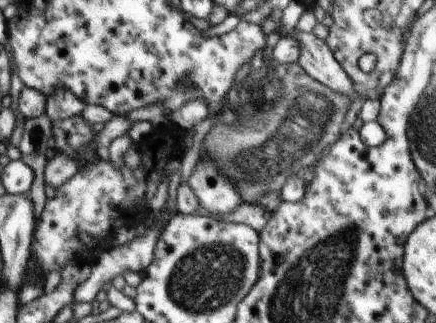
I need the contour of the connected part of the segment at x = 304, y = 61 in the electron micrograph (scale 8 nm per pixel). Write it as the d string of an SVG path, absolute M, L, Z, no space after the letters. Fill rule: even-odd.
M296 28L287 33L286 37L293 37L299 43L301 55L297 63L312 79L335 93L347 95L349 99L353 100L357 96L349 75L335 60L324 41L313 32L303 33Z

